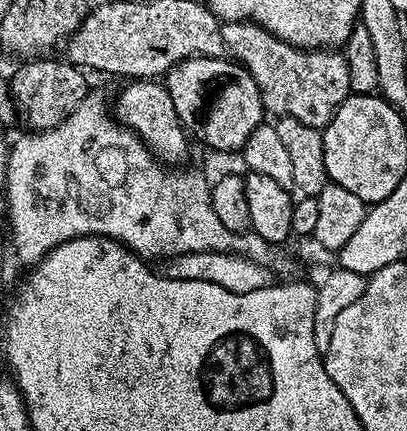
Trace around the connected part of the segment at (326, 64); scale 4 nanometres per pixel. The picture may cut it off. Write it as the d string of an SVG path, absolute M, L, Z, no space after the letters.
M229 20L221 27L230 59L248 72L261 90L261 102L272 117L288 116L320 130L326 128L337 109L352 95L349 66L339 50L294 48L269 34L251 20Z

